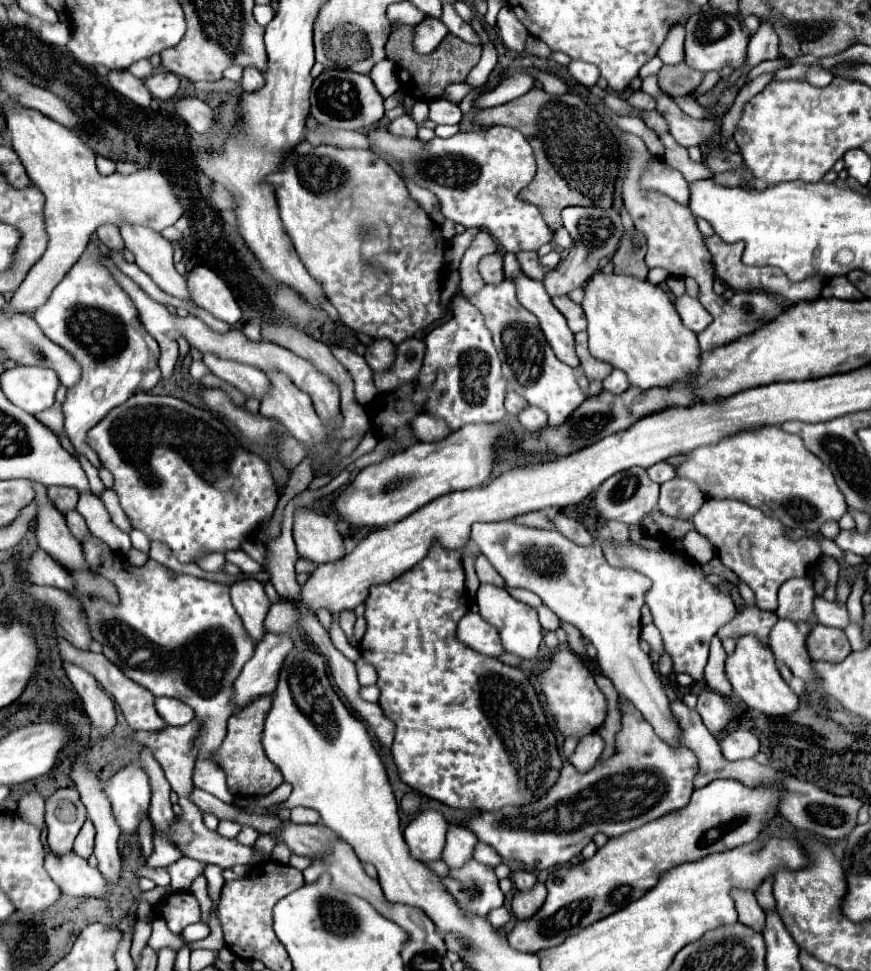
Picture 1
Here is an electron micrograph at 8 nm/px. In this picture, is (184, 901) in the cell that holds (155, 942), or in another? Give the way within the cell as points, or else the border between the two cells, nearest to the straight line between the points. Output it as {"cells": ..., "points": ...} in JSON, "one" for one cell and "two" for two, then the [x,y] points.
{"cells":"two","points":[[156,915],[161,915],[161,918],[163,918],[163,920],[165,920],[165,922],[167,923],[169,930],[172,930],[172,933],[180,934]]}

